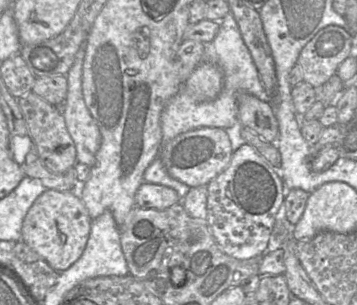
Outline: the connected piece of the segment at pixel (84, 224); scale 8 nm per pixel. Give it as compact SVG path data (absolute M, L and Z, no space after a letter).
M47 189L28 210L22 225L22 241L57 272L68 269L82 255L92 219L82 200L71 192Z

